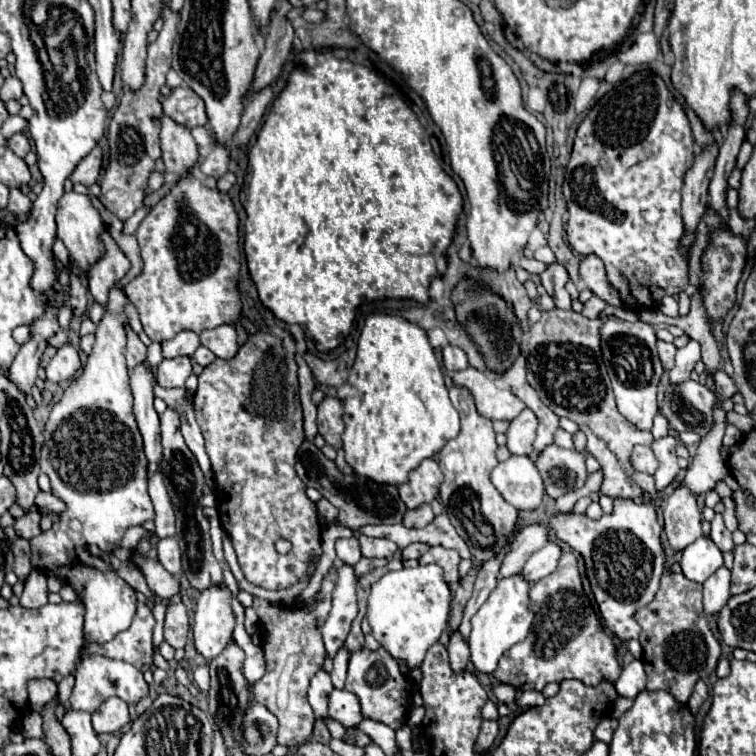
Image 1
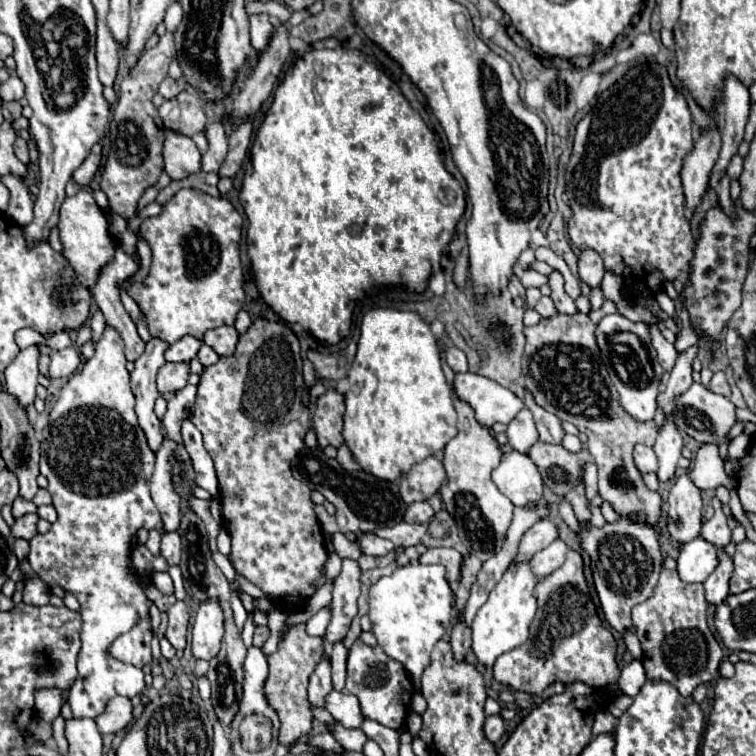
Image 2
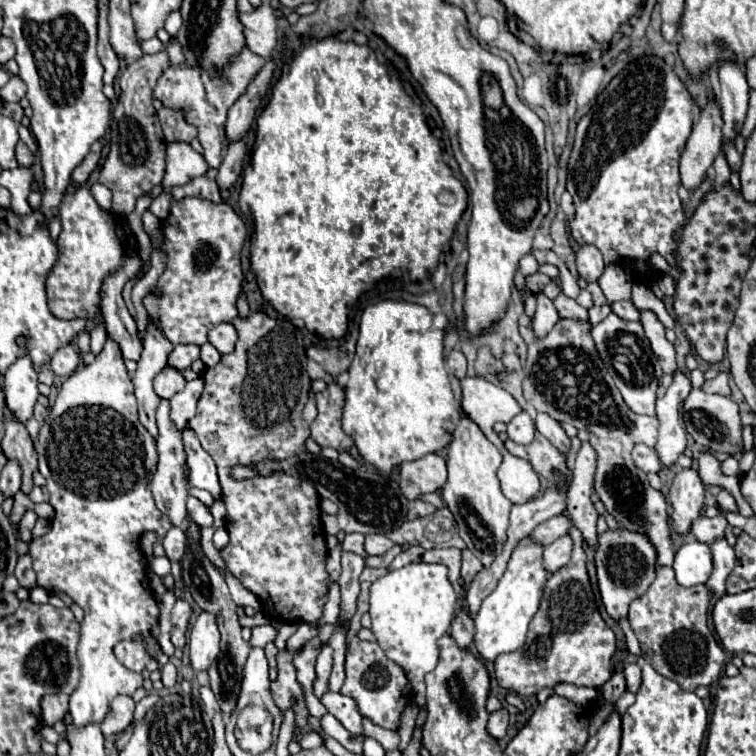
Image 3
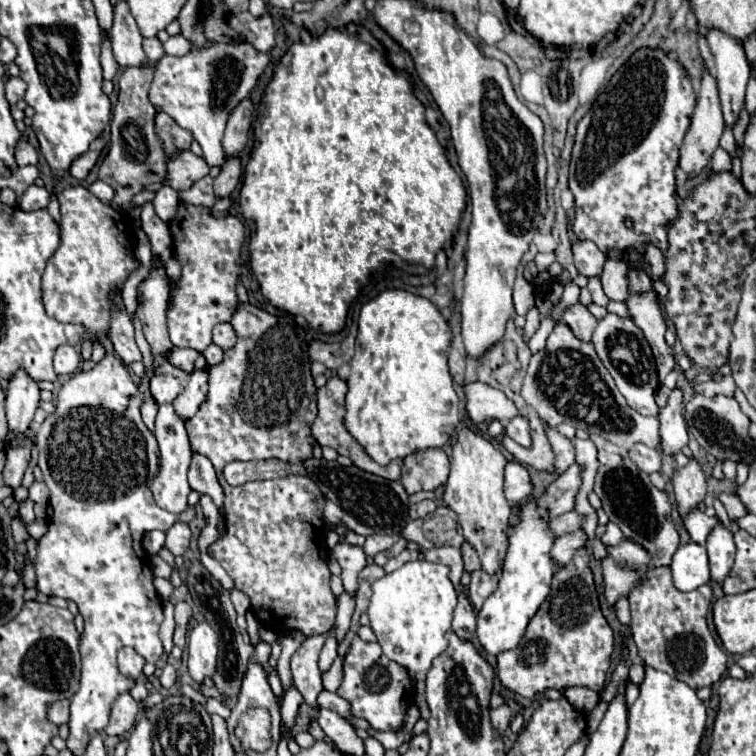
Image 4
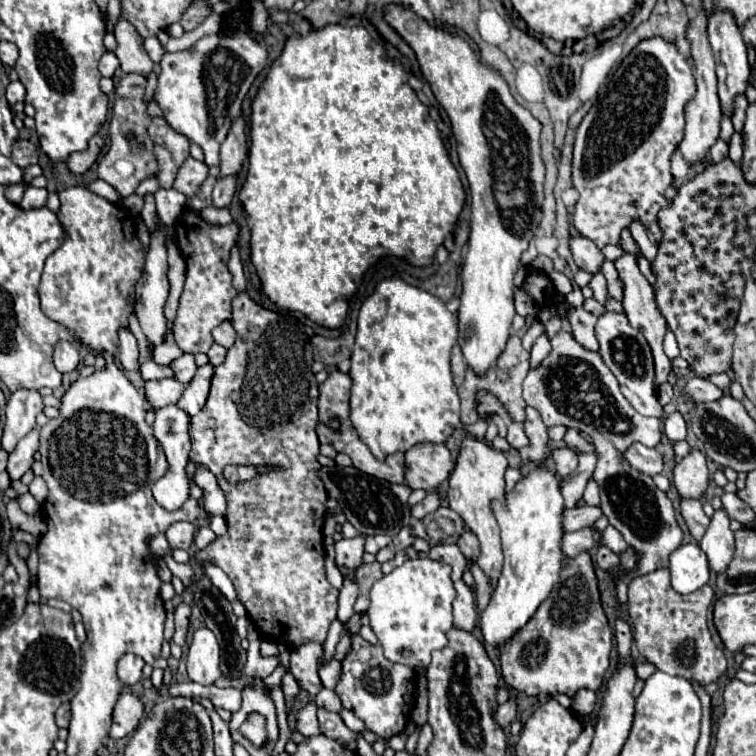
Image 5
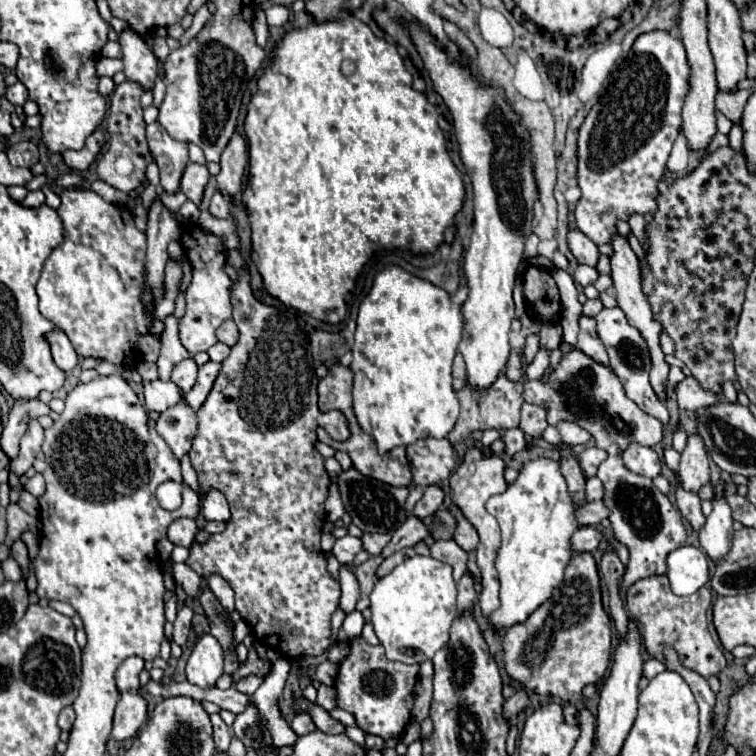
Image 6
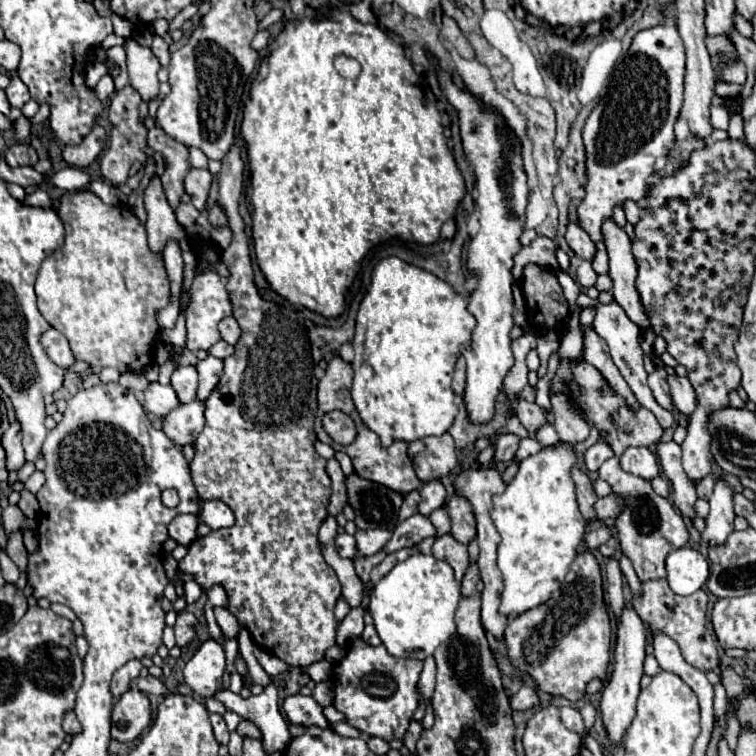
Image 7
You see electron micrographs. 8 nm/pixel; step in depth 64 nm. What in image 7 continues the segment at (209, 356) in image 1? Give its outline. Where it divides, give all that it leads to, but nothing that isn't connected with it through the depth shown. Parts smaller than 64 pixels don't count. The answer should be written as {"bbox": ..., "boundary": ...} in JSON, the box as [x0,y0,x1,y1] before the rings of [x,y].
{"bbox":[208,340,234,358],"boundary":[[[220,340],[218,344],[214,344],[210,350],[208,350],[212,356],[218,356],[218,358],[228,358],[228,356],[232,356],[234,354],[234,346],[232,344],[226,344],[224,340]]]}

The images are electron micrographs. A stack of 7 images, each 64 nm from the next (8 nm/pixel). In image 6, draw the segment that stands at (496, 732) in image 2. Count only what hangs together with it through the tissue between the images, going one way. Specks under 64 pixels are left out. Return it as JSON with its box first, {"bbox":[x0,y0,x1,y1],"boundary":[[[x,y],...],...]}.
{"bbox":[504,690,530,720],"boundary":[[[518,690],[514,696],[510,696],[504,702],[504,716],[506,716],[506,720],[516,718],[516,714],[522,712],[528,704],[530,704],[530,694],[526,690]]]}

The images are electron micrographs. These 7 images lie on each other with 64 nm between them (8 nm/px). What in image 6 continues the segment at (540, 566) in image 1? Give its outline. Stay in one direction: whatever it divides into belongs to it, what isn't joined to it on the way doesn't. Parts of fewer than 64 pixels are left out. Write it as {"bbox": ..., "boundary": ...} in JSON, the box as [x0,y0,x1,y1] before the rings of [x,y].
{"bbox":[574,526,604,552],"boundary":[[[582,526],[574,534],[574,550],[576,552],[594,552],[598,548],[598,544],[600,544],[602,538],[604,538],[604,534],[598,528]]]}

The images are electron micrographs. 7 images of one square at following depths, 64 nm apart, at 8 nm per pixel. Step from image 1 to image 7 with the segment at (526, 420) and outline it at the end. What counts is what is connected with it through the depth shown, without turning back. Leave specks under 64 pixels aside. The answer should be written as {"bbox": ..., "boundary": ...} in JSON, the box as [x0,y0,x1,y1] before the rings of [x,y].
{"bbox":[494,434,518,464],"boundary":[[[504,434],[498,438],[496,442],[496,452],[494,452],[494,464],[500,464],[500,462],[510,462],[514,458],[514,452],[518,448],[518,436],[514,434]]]}

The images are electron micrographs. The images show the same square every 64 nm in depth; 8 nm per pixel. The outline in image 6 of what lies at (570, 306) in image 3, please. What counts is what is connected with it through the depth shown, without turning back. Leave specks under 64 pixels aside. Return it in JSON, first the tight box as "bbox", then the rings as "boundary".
{"bbox":[578,316,608,366],"boundary":[[[580,316],[578,348],[580,348],[586,356],[590,356],[594,362],[598,362],[598,364],[602,364],[602,366],[608,366],[608,354],[606,354],[606,348],[604,348],[604,344],[602,344],[602,340],[600,340],[598,334],[596,334],[594,318]]]}

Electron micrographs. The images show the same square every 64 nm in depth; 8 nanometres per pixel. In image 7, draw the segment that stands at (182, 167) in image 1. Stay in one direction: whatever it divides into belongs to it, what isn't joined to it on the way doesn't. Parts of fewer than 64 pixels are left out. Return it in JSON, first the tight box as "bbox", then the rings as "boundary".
{"bbox":[184,168,212,212],"boundary":[[[192,168],[184,180],[186,186],[186,194],[192,198],[192,204],[198,212],[206,210],[206,200],[208,200],[208,192],[210,192],[210,184],[212,184],[212,174],[208,170],[198,170]]]}

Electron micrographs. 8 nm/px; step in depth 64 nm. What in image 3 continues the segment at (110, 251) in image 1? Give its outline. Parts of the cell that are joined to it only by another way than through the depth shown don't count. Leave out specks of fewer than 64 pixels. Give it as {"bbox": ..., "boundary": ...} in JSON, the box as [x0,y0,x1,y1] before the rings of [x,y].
{"bbox":[102,252,142,362],"boundary":[[[134,252],[126,254],[122,270],[106,278],[102,286],[102,292],[104,292],[102,294],[102,318],[106,324],[106,332],[120,346],[124,360],[134,360],[134,362],[140,360],[142,344],[136,334],[136,322],[124,304],[122,288],[140,270],[140,266],[142,262],[138,254]]]}

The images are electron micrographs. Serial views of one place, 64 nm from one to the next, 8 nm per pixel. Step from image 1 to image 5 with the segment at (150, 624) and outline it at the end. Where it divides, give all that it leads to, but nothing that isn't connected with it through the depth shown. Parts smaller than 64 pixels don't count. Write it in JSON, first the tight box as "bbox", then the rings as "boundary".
{"bbox":[118,654,144,688],"boundary":[[[134,654],[122,656],[122,660],[118,662],[118,678],[120,678],[120,682],[126,688],[134,686],[142,678],[142,668],[144,668],[144,660],[140,656],[134,656]]]}

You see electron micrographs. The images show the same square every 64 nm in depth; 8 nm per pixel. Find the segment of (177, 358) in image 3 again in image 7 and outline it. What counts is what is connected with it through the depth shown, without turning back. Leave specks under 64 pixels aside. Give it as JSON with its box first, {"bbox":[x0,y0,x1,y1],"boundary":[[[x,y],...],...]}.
{"bbox":[172,366,198,404],"boundary":[[[184,366],[176,368],[172,374],[172,388],[176,390],[176,396],[182,404],[190,402],[196,398],[196,388],[198,388],[198,374],[194,366]]]}

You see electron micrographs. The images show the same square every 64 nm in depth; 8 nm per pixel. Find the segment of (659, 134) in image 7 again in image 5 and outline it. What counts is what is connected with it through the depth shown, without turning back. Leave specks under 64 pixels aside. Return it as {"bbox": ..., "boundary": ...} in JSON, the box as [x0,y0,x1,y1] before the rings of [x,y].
{"bbox":[572,36,694,248],"boundary":[[[656,36],[638,42],[638,46],[614,70],[610,82],[598,96],[598,102],[584,116],[576,130],[574,142],[572,180],[574,188],[580,192],[580,198],[572,214],[572,224],[598,248],[604,248],[606,244],[618,244],[622,228],[628,228],[632,220],[642,220],[654,242],[658,242],[658,236],[662,236],[658,232],[656,214],[668,204],[664,192],[672,184],[670,156],[682,142],[682,112],[690,96],[694,96],[692,64],[680,54],[674,42]]]}

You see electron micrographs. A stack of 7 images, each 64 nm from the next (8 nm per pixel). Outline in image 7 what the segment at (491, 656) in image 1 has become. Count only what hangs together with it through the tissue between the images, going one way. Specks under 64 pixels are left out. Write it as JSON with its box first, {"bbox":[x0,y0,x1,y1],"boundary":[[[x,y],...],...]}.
{"bbox":[492,442,588,614],"boundary":[[[558,442],[520,462],[518,474],[506,490],[494,496],[492,520],[500,534],[498,568],[504,576],[502,614],[522,614],[546,602],[566,578],[588,522],[580,514],[572,470],[576,468],[574,444]]]}

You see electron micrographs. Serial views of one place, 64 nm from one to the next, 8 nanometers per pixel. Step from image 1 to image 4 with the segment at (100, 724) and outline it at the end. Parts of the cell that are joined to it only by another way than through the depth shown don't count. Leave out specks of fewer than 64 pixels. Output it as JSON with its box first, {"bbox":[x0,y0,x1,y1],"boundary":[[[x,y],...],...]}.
{"bbox":[106,694,140,736],"boundary":[[[120,694],[112,706],[110,724],[106,728],[106,734],[108,736],[124,736],[134,726],[138,712],[140,712],[138,702],[130,694]]]}

